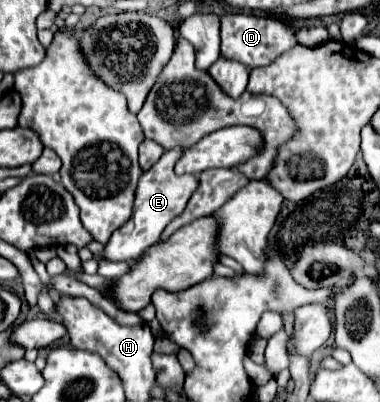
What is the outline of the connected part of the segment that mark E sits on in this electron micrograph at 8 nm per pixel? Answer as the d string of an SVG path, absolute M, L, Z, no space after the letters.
M175 146L173 150L167 150L151 170L143 172L143 178L139 178L139 186L137 186L133 214L127 224L123 224L119 230L111 234L109 242L105 244L103 258L127 260L127 262L141 258L147 252L147 248L159 242L159 234L165 230L165 226L185 210L189 198L199 188L199 180L193 174L177 176L173 172L173 166L181 158L181 154L183 154L183 146Z

